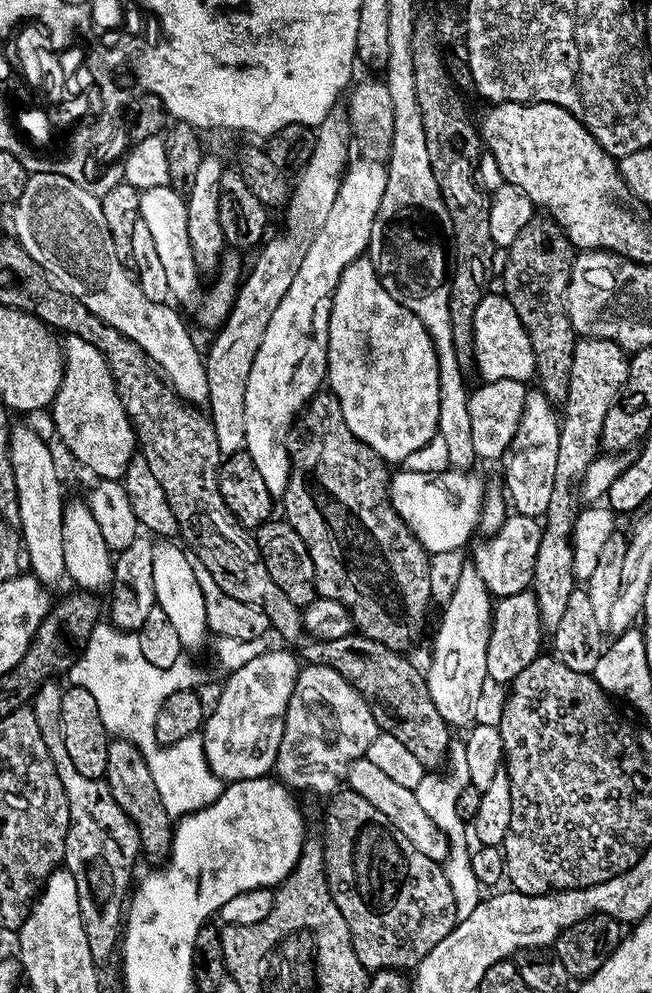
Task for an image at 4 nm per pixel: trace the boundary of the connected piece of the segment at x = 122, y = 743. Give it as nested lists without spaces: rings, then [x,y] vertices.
[[[119,738],[109,739],[106,750],[106,770],[103,781],[108,785],[110,794],[114,794],[114,802],[122,806],[126,818],[134,822],[140,835],[140,850],[152,860],[163,861],[172,851],[173,817],[168,815],[166,806],[162,806],[162,797],[158,794],[158,786],[154,786],[154,774],[150,774],[148,757],[134,742]]]

